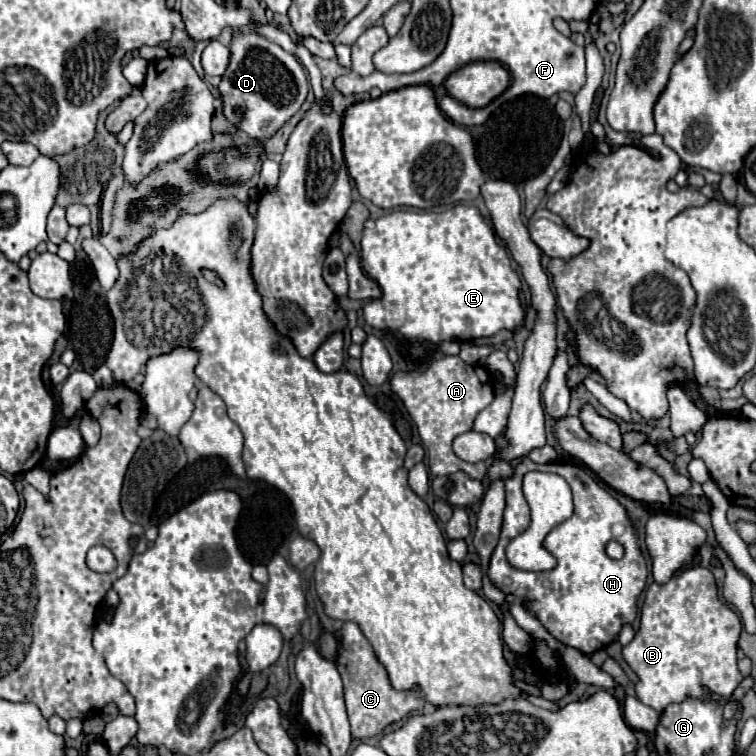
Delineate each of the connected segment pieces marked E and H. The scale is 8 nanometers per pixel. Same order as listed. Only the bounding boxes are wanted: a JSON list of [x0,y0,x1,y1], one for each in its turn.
[[363,205,525,359],[489,459,647,655]]

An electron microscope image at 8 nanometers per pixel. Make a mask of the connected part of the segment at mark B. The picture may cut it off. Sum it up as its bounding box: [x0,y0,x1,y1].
[623,567,743,713]

